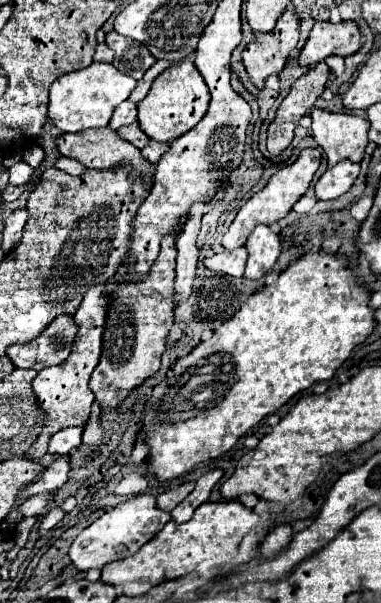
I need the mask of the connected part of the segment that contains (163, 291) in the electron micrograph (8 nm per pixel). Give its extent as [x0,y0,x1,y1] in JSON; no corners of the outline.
[91,236,177,410]

